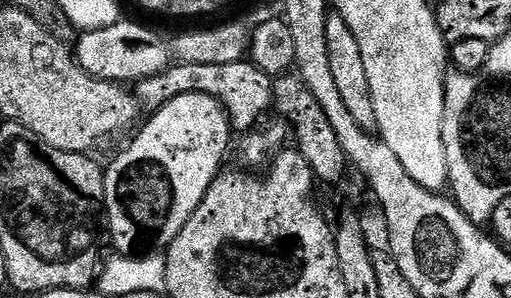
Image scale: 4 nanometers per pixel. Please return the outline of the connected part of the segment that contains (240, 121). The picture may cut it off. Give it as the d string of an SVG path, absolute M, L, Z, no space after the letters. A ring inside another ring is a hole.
M248 59L222 65L181 65L176 63L165 69L164 72L139 82L138 101L141 106L149 105L149 110L155 111L178 95L187 93L210 95L214 99L218 99L218 103L222 103L222 107L228 113L228 121L232 124L233 130L237 134L244 135L255 130L259 126L256 124L259 123L260 116L267 109L273 108L272 83L273 78Z

